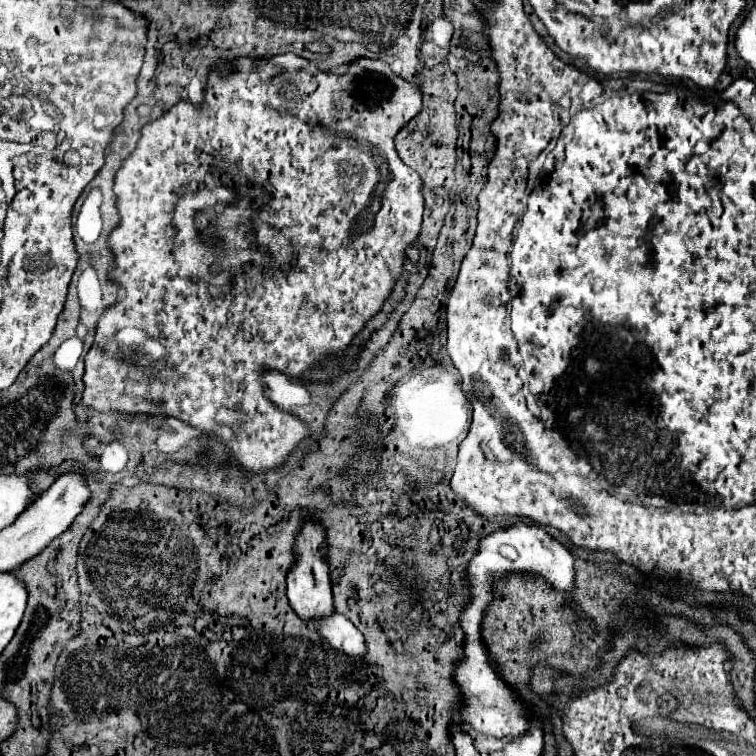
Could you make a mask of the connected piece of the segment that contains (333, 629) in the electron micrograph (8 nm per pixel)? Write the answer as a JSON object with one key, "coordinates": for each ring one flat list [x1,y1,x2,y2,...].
{"coordinates":[[332,614,330,618,326,618,324,622,312,622,318,630,318,634,336,650,340,650,346,656,354,656,354,658,362,658,366,654,366,642,360,630,356,630,354,624,348,622,346,616,342,614]]}

